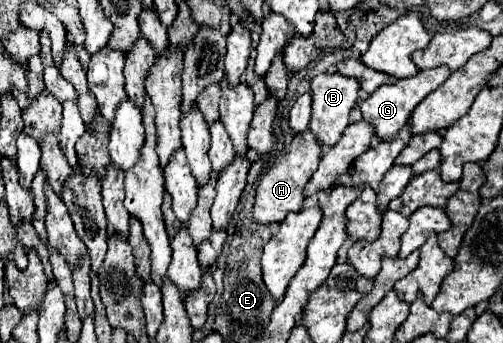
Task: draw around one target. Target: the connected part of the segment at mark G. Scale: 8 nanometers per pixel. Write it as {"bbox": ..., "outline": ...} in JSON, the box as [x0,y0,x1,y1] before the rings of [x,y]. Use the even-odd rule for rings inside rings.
{"bbox":[356,67,450,141],"outline":[[[434,67],[434,69],[424,69],[418,71],[418,75],[400,79],[394,83],[386,83],[378,87],[368,99],[360,101],[356,107],[362,111],[362,119],[368,121],[374,127],[374,135],[380,137],[382,141],[390,141],[396,137],[396,133],[408,125],[408,119],[414,111],[414,107],[434,89],[438,89],[446,79],[450,77],[450,71],[446,67]]]}

